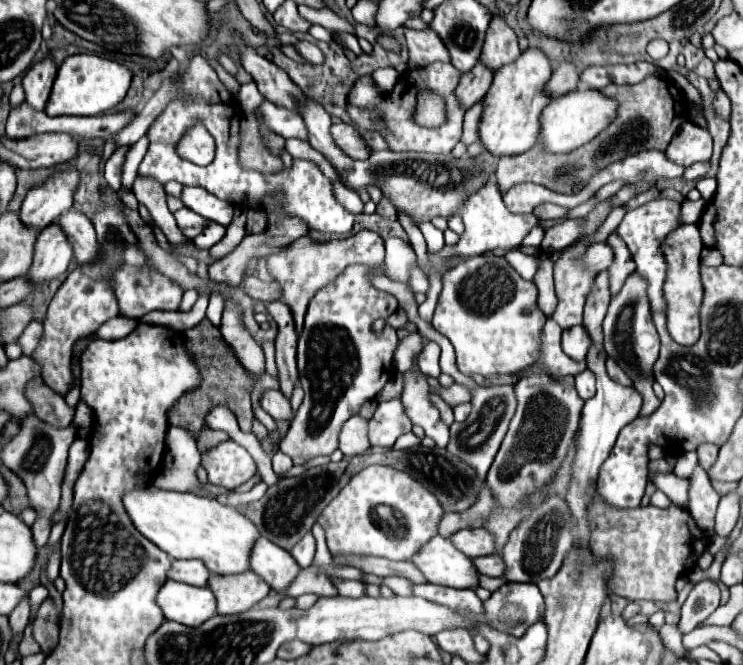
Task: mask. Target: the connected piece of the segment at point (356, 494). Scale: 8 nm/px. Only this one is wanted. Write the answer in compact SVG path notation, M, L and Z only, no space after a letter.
M368 466L362 472L358 472L344 486L344 490L340 490L340 494L326 506L326 510L318 518L318 524L324 528L328 548L338 560L342 554L348 552L382 556L388 560L410 560L432 536L438 534L438 522L442 514L444 510L438 504L438 500L406 472L394 470L390 466Z

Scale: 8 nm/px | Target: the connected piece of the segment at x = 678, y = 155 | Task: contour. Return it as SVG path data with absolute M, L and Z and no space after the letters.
M686 122L680 132L674 136L670 146L666 148L668 160L678 166L692 166L696 162L708 162L712 154L712 136L710 132L698 128L692 122Z

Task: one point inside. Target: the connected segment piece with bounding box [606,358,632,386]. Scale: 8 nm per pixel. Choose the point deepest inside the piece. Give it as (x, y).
(615, 372)

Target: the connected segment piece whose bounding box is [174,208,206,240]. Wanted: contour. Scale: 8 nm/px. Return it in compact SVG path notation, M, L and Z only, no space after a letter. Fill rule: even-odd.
M182 208L180 212L174 214L174 218L176 218L176 222L178 222L178 228L182 230L182 234L184 234L188 240L192 240L192 238L202 230L202 224L206 222L206 218L198 216L198 214L192 212L190 208Z

